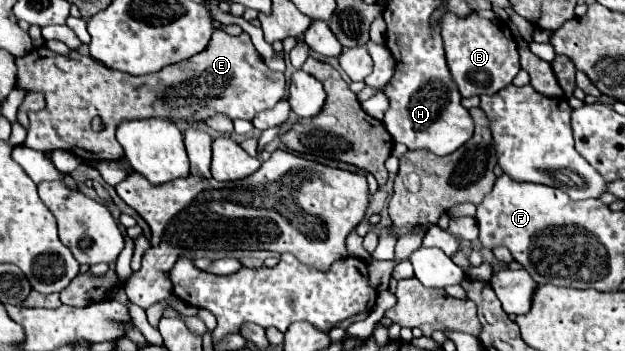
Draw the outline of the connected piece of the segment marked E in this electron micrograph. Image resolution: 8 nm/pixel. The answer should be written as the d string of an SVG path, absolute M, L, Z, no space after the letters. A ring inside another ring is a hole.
M215 31L207 49L191 59L185 59L177 65L169 65L159 73L133 77L129 73L121 73L109 69L95 61L89 55L81 55L79 51L71 51L67 55L55 55L47 47L31 49L23 57L17 59L17 87L25 93L43 93L45 109L29 111L29 133L25 145L37 151L55 151L65 149L75 153L85 163L97 163L103 159L117 161L123 157L123 151L115 139L115 127L121 121L129 119L147 119L147 117L165 117L165 119L187 119L187 121L205 121L209 115L225 113L231 119L247 119L251 121L257 113L273 109L285 95L285 77L283 73L271 71L261 55L255 51L247 33L241 35L227 35L225 31ZM93 117L103 119L103 129L93 131L91 121Z

